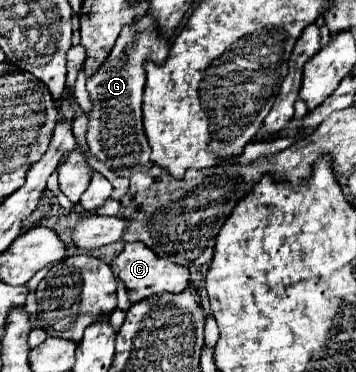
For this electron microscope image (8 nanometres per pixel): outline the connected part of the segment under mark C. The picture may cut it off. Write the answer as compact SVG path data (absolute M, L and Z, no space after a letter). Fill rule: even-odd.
M128 242L124 246L124 250L112 260L112 272L114 276L124 284L124 288L128 290L128 298L132 304L160 294L160 292L182 292L188 282L190 282L190 272L184 266L176 266L164 258L158 258L150 248L146 248L140 242Z

